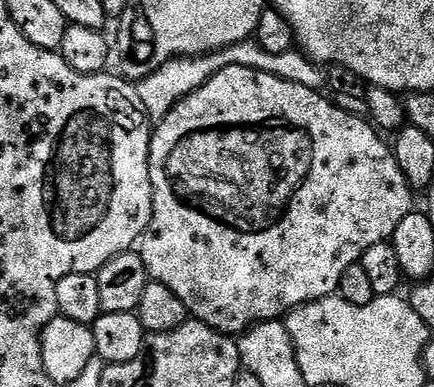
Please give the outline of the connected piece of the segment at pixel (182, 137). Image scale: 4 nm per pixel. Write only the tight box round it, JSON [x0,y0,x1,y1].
[140,65,415,335]

